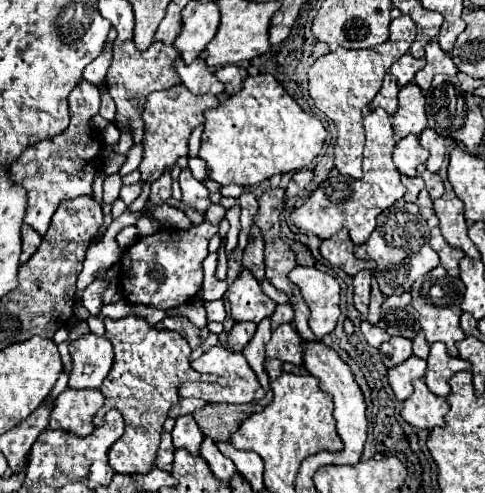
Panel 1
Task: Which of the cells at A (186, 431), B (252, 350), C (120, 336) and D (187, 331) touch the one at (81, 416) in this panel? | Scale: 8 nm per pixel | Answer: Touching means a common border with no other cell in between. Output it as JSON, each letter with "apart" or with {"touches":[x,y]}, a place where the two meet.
{"A":"apart","B":"apart","C":{"touches":[100,408]},"D":"apart"}

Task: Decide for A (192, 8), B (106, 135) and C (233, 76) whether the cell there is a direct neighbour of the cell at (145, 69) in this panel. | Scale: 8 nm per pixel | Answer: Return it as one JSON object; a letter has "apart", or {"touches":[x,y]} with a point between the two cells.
{"A":{"touches":[176,49]},"B":{"touches":[117,127]},"C":"apart"}

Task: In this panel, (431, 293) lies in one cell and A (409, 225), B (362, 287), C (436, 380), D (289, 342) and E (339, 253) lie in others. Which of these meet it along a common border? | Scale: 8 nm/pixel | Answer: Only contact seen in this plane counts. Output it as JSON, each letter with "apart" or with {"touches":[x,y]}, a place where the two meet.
{"A":{"touches":[422,277]},"B":"apart","C":{"touches":[445,346]},"D":"apart","E":"apart"}

